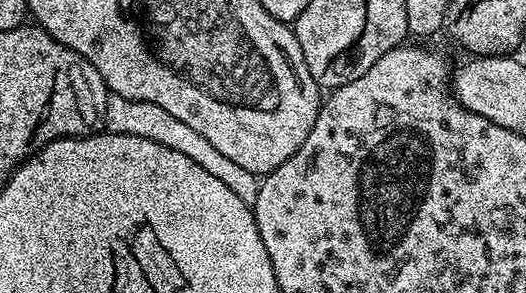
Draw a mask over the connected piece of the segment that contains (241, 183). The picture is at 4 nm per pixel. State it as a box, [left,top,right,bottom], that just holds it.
[103,95,260,206]

